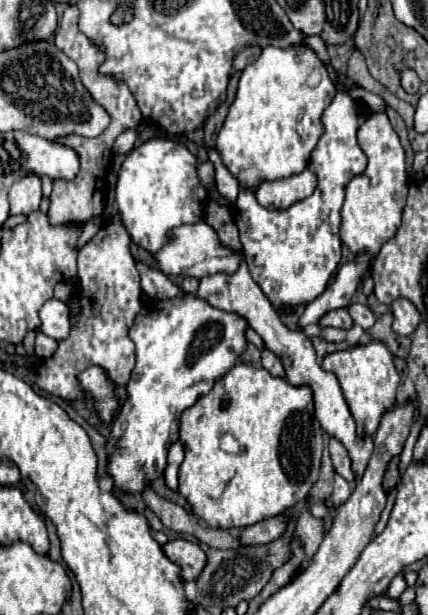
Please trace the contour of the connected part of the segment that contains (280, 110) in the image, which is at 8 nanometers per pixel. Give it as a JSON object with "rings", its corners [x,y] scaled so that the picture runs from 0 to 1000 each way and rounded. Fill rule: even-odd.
{"rings":[[[614,78],[610,91],[568,114],[549,163],[535,172],[535,185],[502,231],[516,263],[540,286],[554,289],[558,306],[596,312],[619,293],[703,283],[755,215],[750,185],[783,153],[787,143],[773,133],[764,111],[727,78]],[[736,114],[741,140],[727,140],[722,127]],[[680,211],[699,218],[703,237],[680,237]]]}

